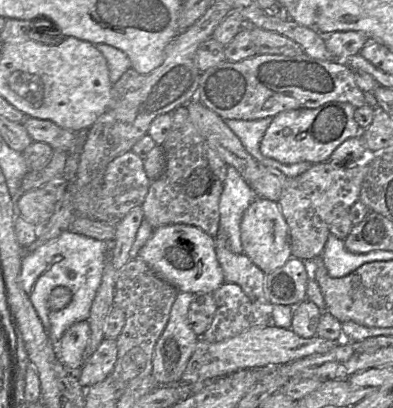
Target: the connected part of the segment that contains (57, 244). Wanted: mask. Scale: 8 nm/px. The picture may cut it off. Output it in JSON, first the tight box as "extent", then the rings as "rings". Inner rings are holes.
{"extent":[20,230,111,361],"rings":[[[67,230],[58,237],[39,246],[34,251],[25,251],[20,273],[21,286],[52,340],[55,354],[60,361],[59,340],[71,325],[88,320],[92,302],[101,284],[110,247],[111,242],[97,240]],[[56,286],[63,286],[69,289],[72,293],[72,299],[63,309],[50,311],[48,308],[48,298]]]}

